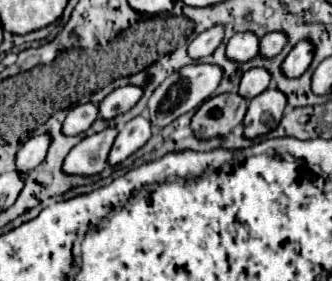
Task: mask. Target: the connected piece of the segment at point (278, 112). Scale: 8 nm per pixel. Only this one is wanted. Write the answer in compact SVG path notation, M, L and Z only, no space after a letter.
M268 88L266 92L252 98L244 116L244 138L254 140L274 130L280 124L284 108L286 96L276 88Z

